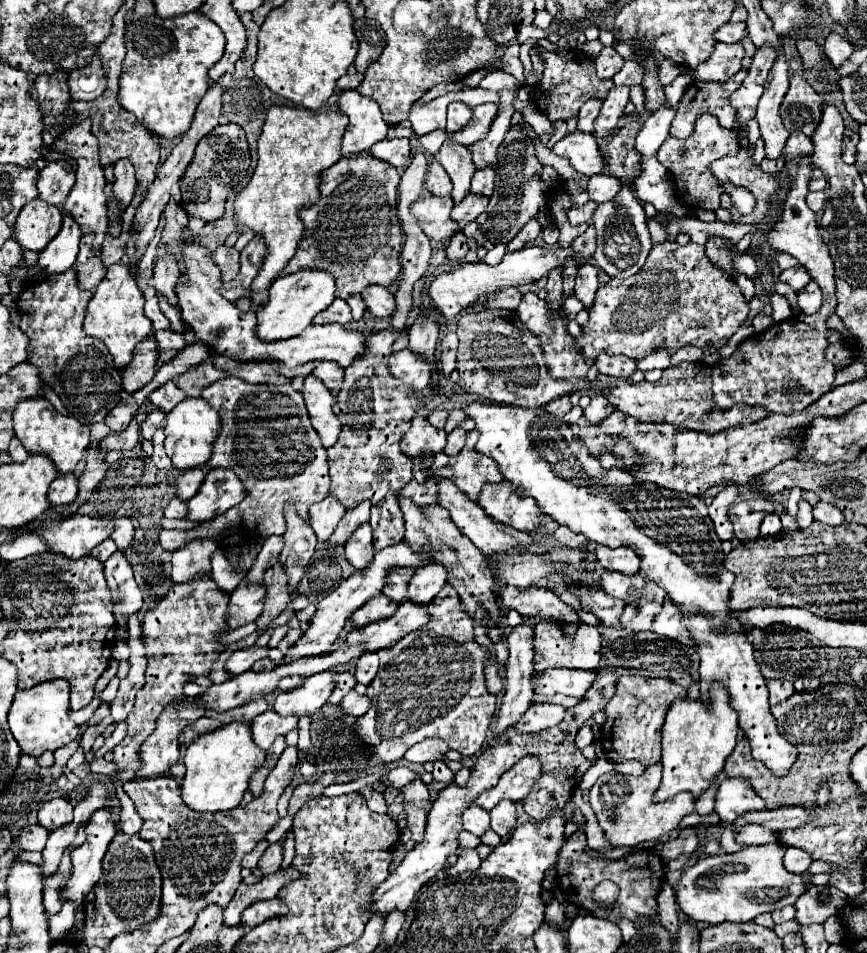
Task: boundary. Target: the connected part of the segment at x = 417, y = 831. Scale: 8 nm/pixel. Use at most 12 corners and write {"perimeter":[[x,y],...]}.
{"perimeter":[[417,776],[403,786],[407,828],[421,842],[431,808],[429,788]]}

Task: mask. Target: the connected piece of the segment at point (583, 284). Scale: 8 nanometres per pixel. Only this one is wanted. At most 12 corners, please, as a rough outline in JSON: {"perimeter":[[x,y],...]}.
{"perimeter":[[579,266],[575,296],[585,308],[593,304],[599,268]]}

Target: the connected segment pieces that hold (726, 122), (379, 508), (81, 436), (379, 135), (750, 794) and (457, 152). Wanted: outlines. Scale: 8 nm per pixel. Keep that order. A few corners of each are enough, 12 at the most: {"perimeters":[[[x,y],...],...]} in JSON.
{"perimeters":[[[742,68],[727,82],[693,82],[671,124],[671,136],[687,138],[695,118],[709,112],[723,128],[737,130],[729,104],[745,80]],[[395,494],[371,508],[375,550],[403,540]],[[43,396],[19,400],[15,436],[73,472],[89,428]],[[357,90],[337,108],[349,116],[343,156],[369,150],[387,136],[383,112]],[[723,780],[715,812],[725,824],[767,810],[747,780]],[[447,132],[431,156],[453,182],[451,198],[461,202],[475,172],[471,152]]]}

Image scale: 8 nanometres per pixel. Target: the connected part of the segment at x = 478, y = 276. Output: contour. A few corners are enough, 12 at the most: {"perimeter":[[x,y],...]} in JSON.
{"perimeter":[[525,246],[495,266],[457,264],[427,294],[449,322],[477,298],[565,266],[569,248]]}

